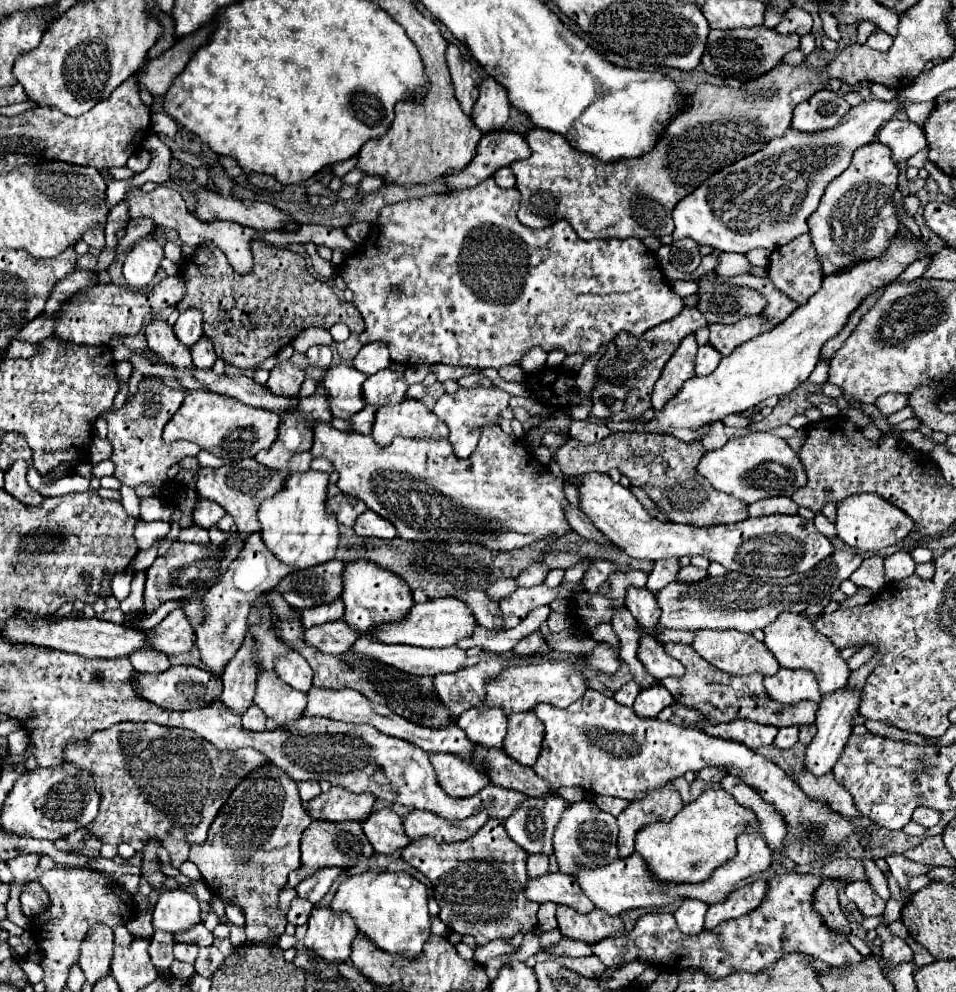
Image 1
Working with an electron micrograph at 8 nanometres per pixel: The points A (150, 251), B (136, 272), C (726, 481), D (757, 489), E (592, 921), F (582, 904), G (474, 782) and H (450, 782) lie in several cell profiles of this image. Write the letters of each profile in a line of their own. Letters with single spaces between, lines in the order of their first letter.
A B
C D
E
F
G H

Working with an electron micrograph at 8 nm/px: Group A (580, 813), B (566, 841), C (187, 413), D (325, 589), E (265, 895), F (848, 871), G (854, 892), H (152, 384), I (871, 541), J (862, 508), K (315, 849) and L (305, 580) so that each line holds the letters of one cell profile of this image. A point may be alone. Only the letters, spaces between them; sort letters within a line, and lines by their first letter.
A B
C
D L
E
F
G
H
I J
K

